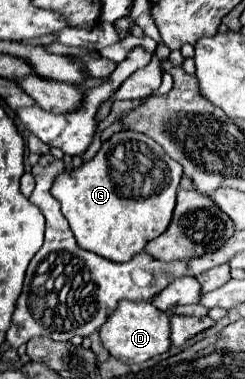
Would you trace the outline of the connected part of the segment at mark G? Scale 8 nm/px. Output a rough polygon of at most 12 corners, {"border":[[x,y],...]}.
{"border":[[120,131],[58,175],[76,243],[130,261],[168,229],[182,165]]}

